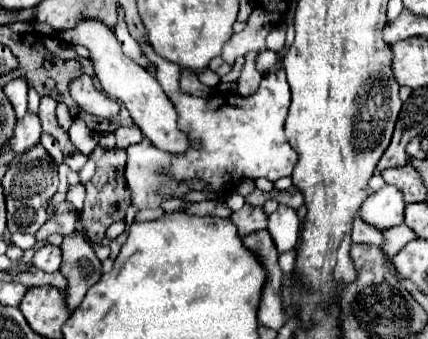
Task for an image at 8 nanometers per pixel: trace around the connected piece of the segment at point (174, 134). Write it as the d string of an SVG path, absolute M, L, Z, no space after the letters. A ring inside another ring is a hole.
M80 20L76 24L76 28L62 30L60 38L72 46L82 44L90 50L90 60L94 62L94 70L102 84L102 90L110 98L118 98L128 108L136 126L156 148L170 152L170 154L184 154L188 150L188 136L178 128L178 122L176 122L178 114L174 110L174 104L164 94L164 90L158 84L158 80L154 78L154 74L150 74L148 70L144 70L142 66L138 66L136 62L132 62L130 58L124 56L118 40L110 28L106 28L98 20Z

